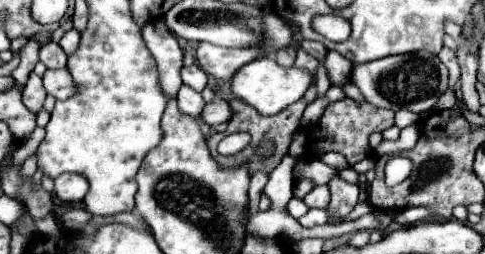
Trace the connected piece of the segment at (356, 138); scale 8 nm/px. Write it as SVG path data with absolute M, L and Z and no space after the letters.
M342 99L342 101L334 101L330 103L320 121L318 121L318 129L322 133L310 133L308 137L308 151L312 157L320 157L328 151L338 151L344 153L350 165L356 165L358 161L366 159L368 153L372 153L370 145L368 145L368 137L376 131L384 131L388 127L394 125L394 111L390 109L378 109L370 103L356 103L352 99Z

